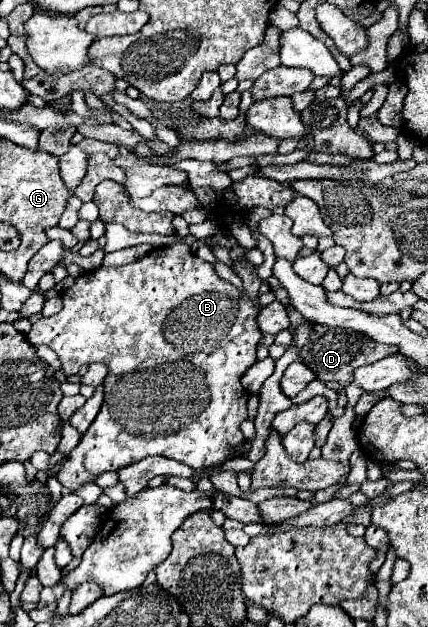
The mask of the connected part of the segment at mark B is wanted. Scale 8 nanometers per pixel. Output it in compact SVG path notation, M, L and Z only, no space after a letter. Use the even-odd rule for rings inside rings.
M174 244L154 248L152 254L126 266L98 268L82 274L66 292L62 292L62 310L32 324L26 338L34 346L50 346L58 354L66 376L72 376L74 370L94 362L104 362L108 366L108 374L102 382L102 410L66 458L64 468L56 474L64 488L72 492L84 482L92 482L104 470L118 470L146 456L174 458L192 468L218 466L244 442L240 424L248 418L248 392L242 388L240 378L258 360L256 346L262 332L256 324L256 314L260 310L256 302L260 278L256 268L242 260L242 254L244 248L240 246L230 250L230 256L236 262L234 272L242 278L246 296L218 278L214 266L190 252L190 246Z

